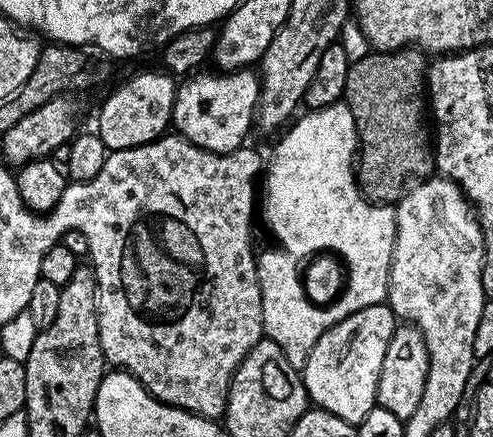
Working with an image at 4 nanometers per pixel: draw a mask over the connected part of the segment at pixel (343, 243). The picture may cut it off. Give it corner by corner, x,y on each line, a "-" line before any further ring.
340,102
302,114
303,117
300,115
278,137
279,145
271,160
269,156
265,168
267,197
264,200
262,197
261,212
267,215
271,232
279,239
279,248
260,251
257,256
266,339
277,342
277,346
281,346
281,354
285,354
285,358
289,358
289,362
300,370
305,366
313,346
317,346
317,338
321,338
325,330
357,314
357,310
365,310
365,306
386,301
395,245
394,207
372,204
363,197
359,183
355,181
359,139
353,122
353,110
349,110
346,102

